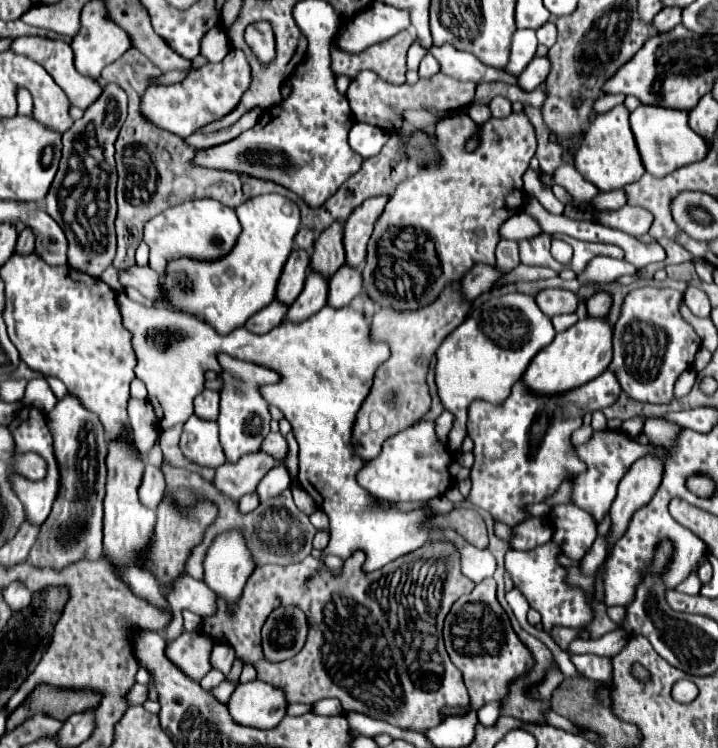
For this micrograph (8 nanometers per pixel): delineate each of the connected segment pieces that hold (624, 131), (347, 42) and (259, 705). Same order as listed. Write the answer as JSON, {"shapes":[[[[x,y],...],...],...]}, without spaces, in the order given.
{"shapes":[[[[617,105],[609,113],[593,117],[589,131],[585,133],[585,139],[581,141],[575,153],[575,167],[599,191],[621,189],[627,183],[641,179],[641,175],[645,173],[645,167],[643,167],[643,161],[641,161],[641,155],[629,125],[629,111],[625,105]]],[[[369,5],[367,11],[355,13],[345,27],[337,31],[335,45],[347,53],[361,53],[377,41],[393,37],[397,31],[409,29],[408,11],[387,5]]],[[[261,679],[241,683],[229,699],[229,711],[233,719],[257,729],[277,727],[285,717],[287,705],[285,691]]]]}

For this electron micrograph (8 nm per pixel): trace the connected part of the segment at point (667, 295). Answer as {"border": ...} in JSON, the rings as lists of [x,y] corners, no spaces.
{"border":[[[641,287],[631,291],[625,297],[623,311],[619,321],[615,323],[615,335],[613,335],[613,363],[609,369],[617,375],[617,381],[621,383],[621,389],[635,401],[643,403],[669,403],[673,399],[673,385],[677,377],[693,367],[695,353],[701,347],[701,339],[695,333],[695,329],[681,317],[679,307],[683,303],[683,295],[675,289],[657,289],[657,287]]]}

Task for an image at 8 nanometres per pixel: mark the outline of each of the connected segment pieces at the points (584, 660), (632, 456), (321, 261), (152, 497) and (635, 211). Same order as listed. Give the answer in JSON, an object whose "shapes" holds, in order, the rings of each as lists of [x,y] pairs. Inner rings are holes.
{"shapes":[[[[573,655],[571,663],[575,665],[577,673],[589,681],[601,681],[605,687],[611,689],[613,685],[613,665],[611,659],[599,655]]],[[[621,431],[593,433],[593,437],[585,445],[579,445],[577,451],[581,451],[581,459],[585,459],[585,463],[589,465],[589,471],[585,471],[585,475],[579,475],[577,479],[573,479],[573,503],[577,507],[593,513],[593,517],[597,521],[601,521],[603,515],[609,511],[609,507],[617,495],[617,485],[619,485],[621,477],[629,471],[629,467],[641,455],[655,453],[653,447],[639,445],[637,441],[633,441],[631,437],[627,437]]],[[[333,223],[315,239],[315,249],[313,249],[311,261],[313,261],[313,269],[317,269],[329,277],[345,263],[343,225],[341,223]]],[[[147,463],[145,473],[143,473],[143,483],[139,487],[139,499],[141,503],[149,507],[157,507],[157,503],[163,499],[165,493],[165,475],[159,467]]],[[[625,205],[623,209],[617,209],[617,211],[601,211],[599,223],[605,227],[621,229],[633,237],[641,237],[643,233],[649,231],[649,227],[653,223],[653,215],[649,215],[641,207]]]]}

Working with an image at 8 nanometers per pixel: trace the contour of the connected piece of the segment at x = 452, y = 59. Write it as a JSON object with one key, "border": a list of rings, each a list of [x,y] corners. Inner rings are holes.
{"border":[[[433,45],[429,51],[441,63],[441,71],[453,79],[473,81],[473,83],[503,81],[503,83],[517,85],[517,79],[507,75],[503,69],[489,67],[489,65],[481,63],[475,55],[465,53],[453,45]]]}

